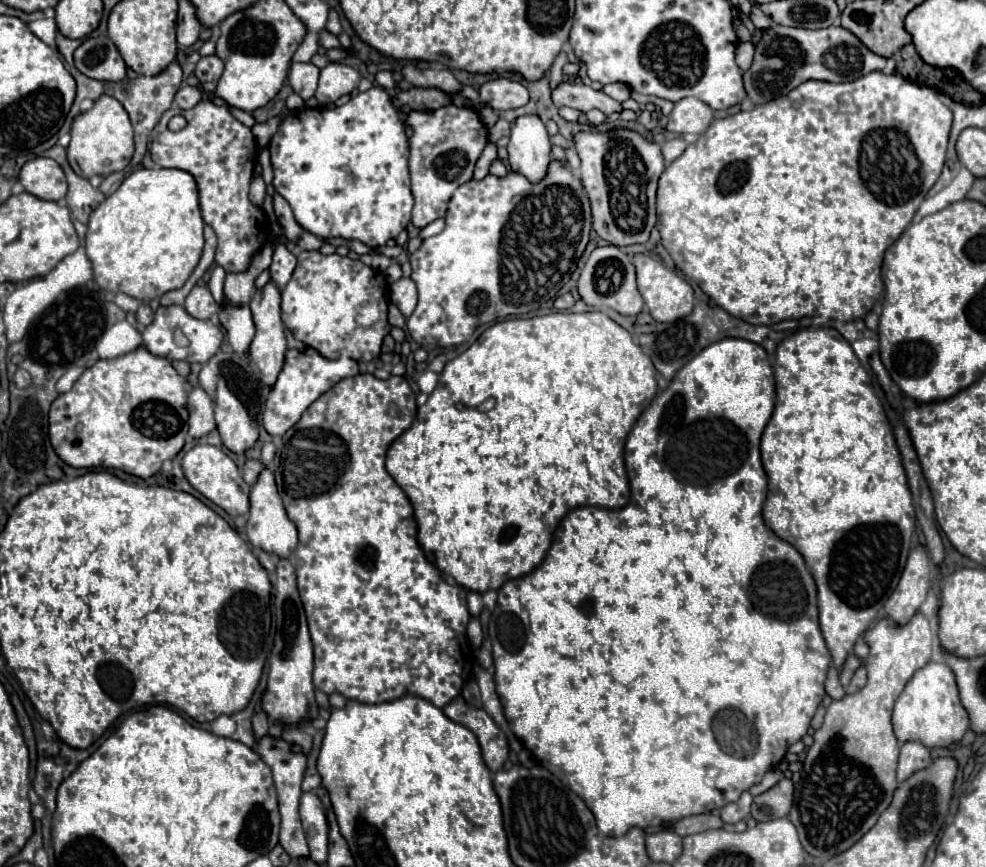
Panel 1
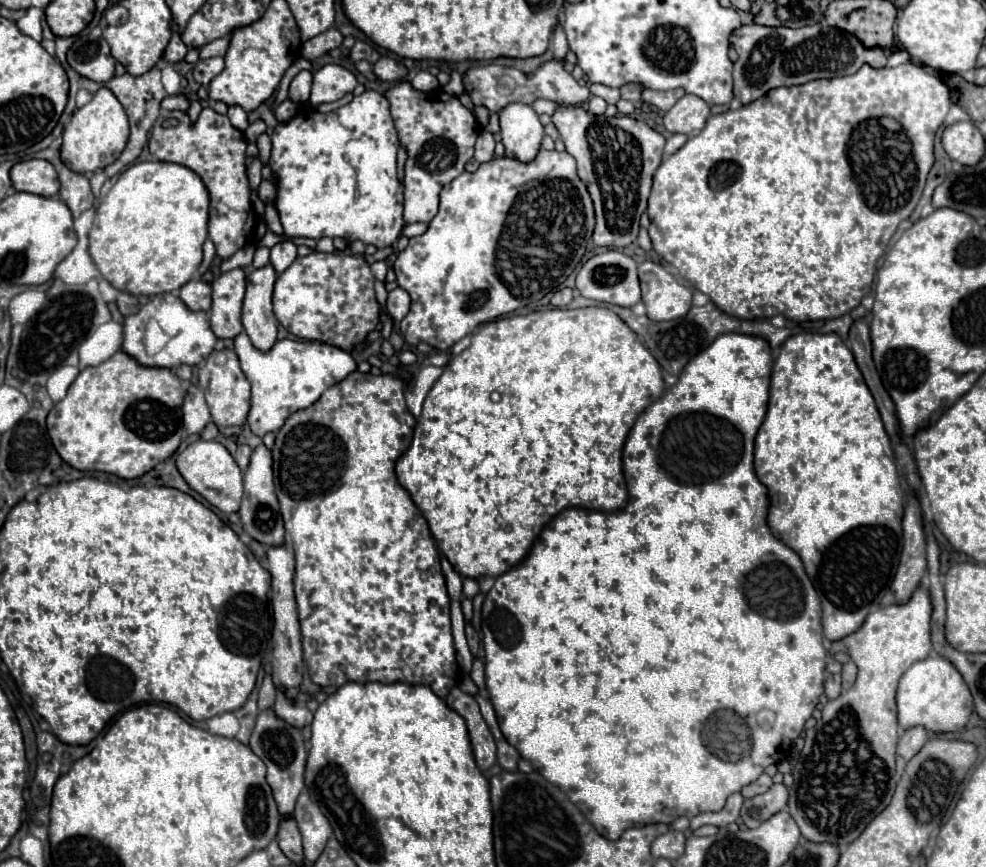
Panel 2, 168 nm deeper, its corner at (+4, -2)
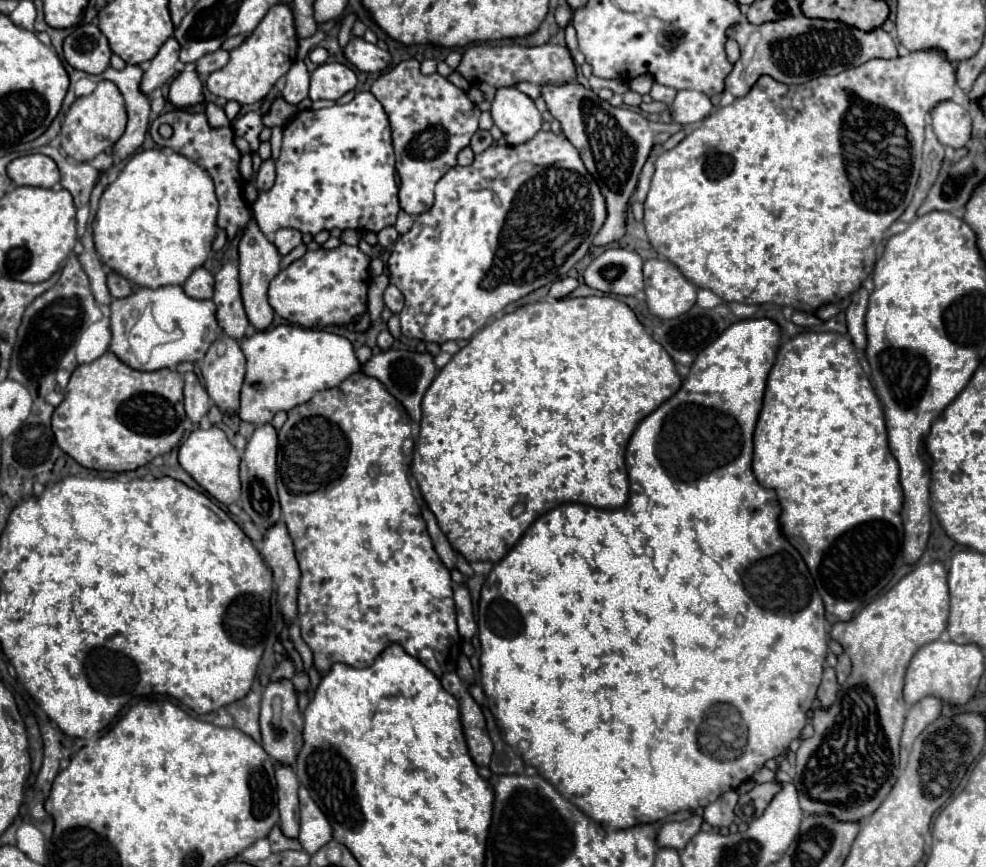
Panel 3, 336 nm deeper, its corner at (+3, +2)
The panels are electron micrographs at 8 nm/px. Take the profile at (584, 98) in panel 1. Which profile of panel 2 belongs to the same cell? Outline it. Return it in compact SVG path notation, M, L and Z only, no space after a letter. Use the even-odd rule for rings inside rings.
M548 61L542 65L532 77L526 77L522 71L512 67L500 67L500 65L478 65L466 71L464 75L464 87L474 105L484 105L492 113L498 113L510 103L526 103L532 105L536 99L550 99L558 105L582 105L592 95L586 85L578 85L578 81L564 71L562 61Z

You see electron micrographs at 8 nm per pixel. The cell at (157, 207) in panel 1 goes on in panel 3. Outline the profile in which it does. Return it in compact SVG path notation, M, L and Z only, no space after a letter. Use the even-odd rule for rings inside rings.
M147 149L135 153L125 163L119 177L103 191L93 221L95 249L103 263L131 283L149 289L163 285L183 285L187 277L207 261L215 235L217 197L213 179L195 161L167 149Z

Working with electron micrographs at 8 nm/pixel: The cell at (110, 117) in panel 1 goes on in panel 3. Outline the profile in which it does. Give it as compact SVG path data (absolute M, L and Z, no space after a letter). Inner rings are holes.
M101 81L91 95L77 97L71 105L69 113L65 115L63 127L61 127L61 149L75 161L91 161L97 157L97 153L103 153L107 147L115 145L115 141L125 131L127 123L127 111L123 97L111 81Z

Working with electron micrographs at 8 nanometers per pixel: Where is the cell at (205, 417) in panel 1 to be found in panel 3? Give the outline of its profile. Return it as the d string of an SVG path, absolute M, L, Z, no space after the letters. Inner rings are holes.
M189 371L185 373L185 411L187 411L187 417L193 421L193 423L199 423L199 419L203 415L207 415L209 407L211 407L211 401L209 401L209 395L205 391L205 387L201 385L199 377Z

